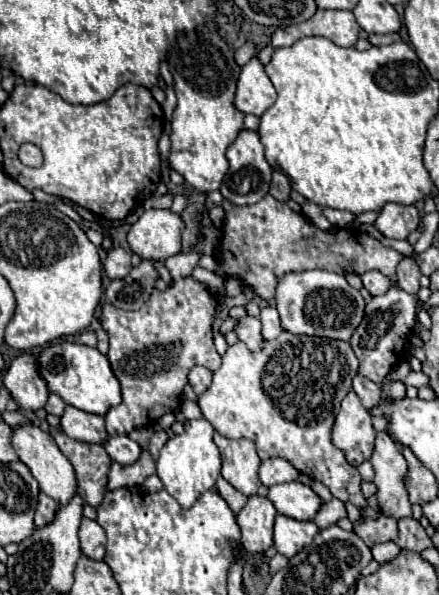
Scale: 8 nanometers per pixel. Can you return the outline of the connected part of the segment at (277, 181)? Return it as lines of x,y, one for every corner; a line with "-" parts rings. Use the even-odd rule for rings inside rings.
282,171
272,173
272,183
270,183
270,195
278,201
288,201
290,199
290,181

